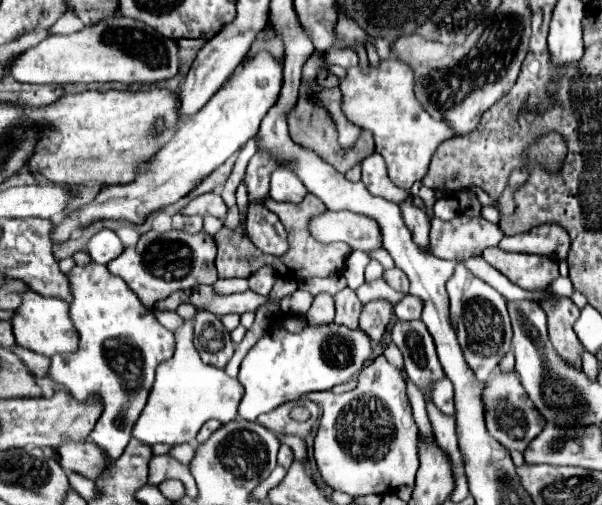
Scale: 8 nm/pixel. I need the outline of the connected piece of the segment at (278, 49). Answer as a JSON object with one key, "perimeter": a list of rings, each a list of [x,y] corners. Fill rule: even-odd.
{"perimeter":[[[274,38],[274,40],[254,40],[250,50],[248,50],[248,56],[254,56],[260,50],[270,52],[276,60],[280,60],[280,64],[284,64],[284,42],[280,38]]]}

